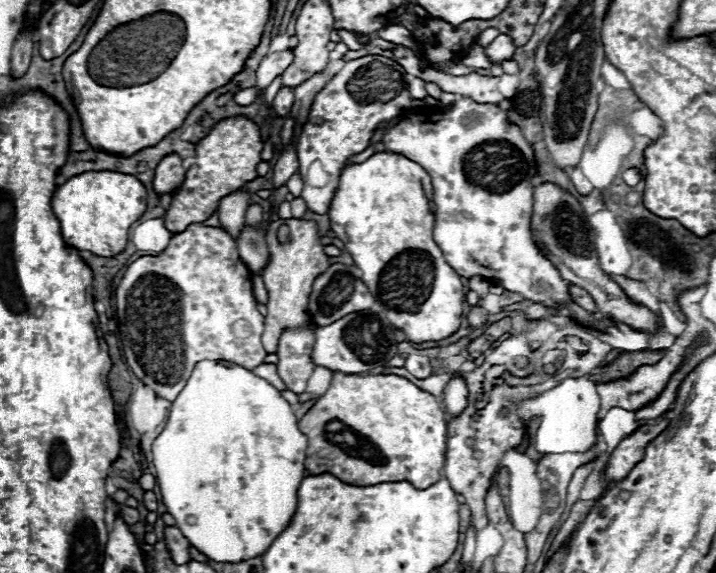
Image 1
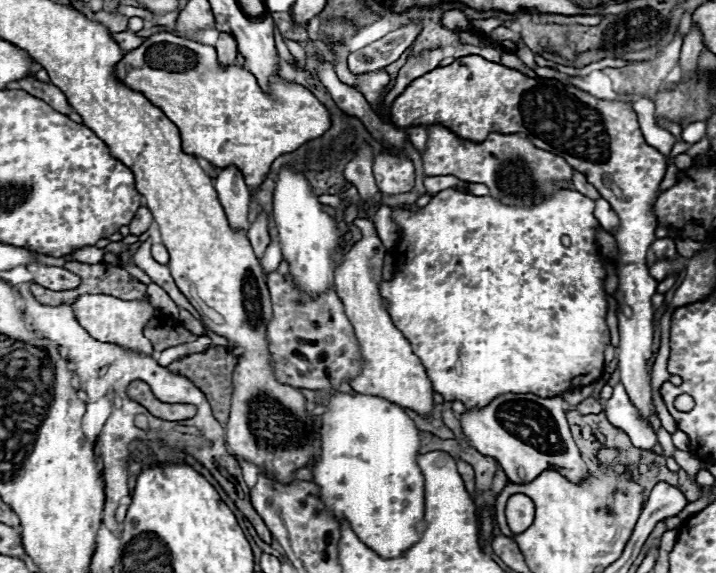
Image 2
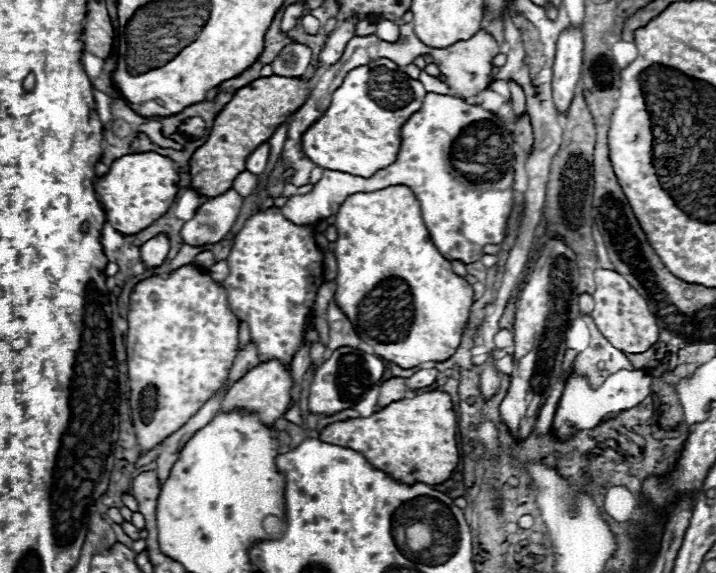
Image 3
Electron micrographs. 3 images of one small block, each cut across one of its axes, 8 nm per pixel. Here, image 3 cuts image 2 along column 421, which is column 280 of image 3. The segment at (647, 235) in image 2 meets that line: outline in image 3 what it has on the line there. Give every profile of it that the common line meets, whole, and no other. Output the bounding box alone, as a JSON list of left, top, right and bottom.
[190,76,308,196]

